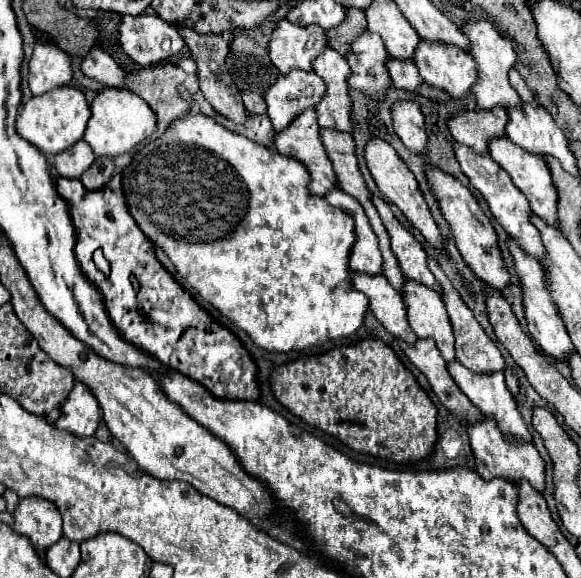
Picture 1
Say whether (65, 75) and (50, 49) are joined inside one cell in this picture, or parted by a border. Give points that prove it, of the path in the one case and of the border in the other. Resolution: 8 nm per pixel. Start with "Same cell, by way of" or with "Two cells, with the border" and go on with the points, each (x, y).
Same cell, by way of (59, 62)

